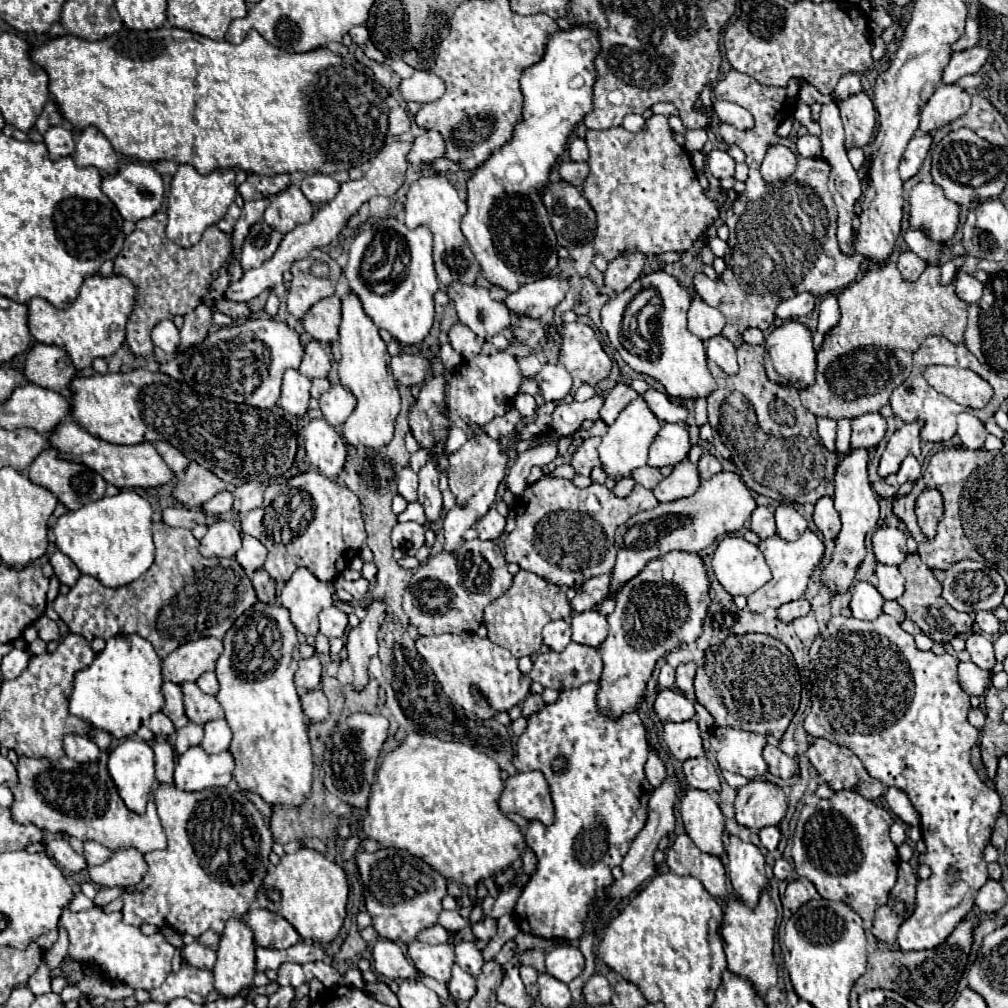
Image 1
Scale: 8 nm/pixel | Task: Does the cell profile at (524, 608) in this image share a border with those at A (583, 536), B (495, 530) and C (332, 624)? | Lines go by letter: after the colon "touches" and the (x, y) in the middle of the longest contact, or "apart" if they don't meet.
A: touches (543, 578)
B: apart
C: apart

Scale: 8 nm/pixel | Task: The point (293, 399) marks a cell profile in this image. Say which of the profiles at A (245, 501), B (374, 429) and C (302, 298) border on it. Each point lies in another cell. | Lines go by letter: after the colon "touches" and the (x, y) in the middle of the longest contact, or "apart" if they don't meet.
A: apart
B: apart
C: apart

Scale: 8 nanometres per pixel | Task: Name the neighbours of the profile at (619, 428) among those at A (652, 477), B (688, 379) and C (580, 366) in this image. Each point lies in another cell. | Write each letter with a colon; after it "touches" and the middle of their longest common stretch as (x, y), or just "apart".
A: touches (637, 468)
B: apart
C: apart

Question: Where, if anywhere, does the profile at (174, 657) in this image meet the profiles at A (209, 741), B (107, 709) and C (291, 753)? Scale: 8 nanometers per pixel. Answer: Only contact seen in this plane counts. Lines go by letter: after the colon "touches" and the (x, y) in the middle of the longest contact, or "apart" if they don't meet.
A: apart
B: touches (160, 669)
C: touches (219, 656)

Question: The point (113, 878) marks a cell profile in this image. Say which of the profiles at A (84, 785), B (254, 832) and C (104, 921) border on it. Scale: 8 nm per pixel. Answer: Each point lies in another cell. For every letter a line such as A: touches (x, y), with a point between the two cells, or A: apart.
A: touches (129, 847)
B: touches (142, 877)
C: apart

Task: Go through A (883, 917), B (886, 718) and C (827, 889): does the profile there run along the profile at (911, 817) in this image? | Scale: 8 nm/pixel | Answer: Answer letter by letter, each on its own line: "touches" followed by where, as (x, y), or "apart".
A: apart
B: touches (909, 801)
C: touches (890, 812)

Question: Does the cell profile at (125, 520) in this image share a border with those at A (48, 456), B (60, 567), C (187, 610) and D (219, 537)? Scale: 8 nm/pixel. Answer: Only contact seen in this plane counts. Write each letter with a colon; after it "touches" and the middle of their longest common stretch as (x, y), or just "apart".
A: touches (87, 503)
B: touches (70, 559)
C: touches (134, 579)
D: apart

